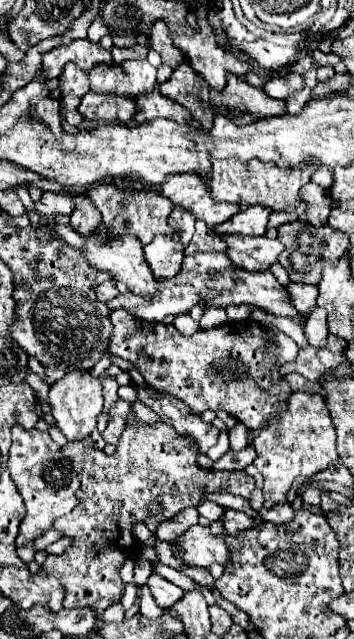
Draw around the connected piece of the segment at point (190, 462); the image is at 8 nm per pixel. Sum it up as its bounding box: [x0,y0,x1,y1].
[39,414,255,616]

